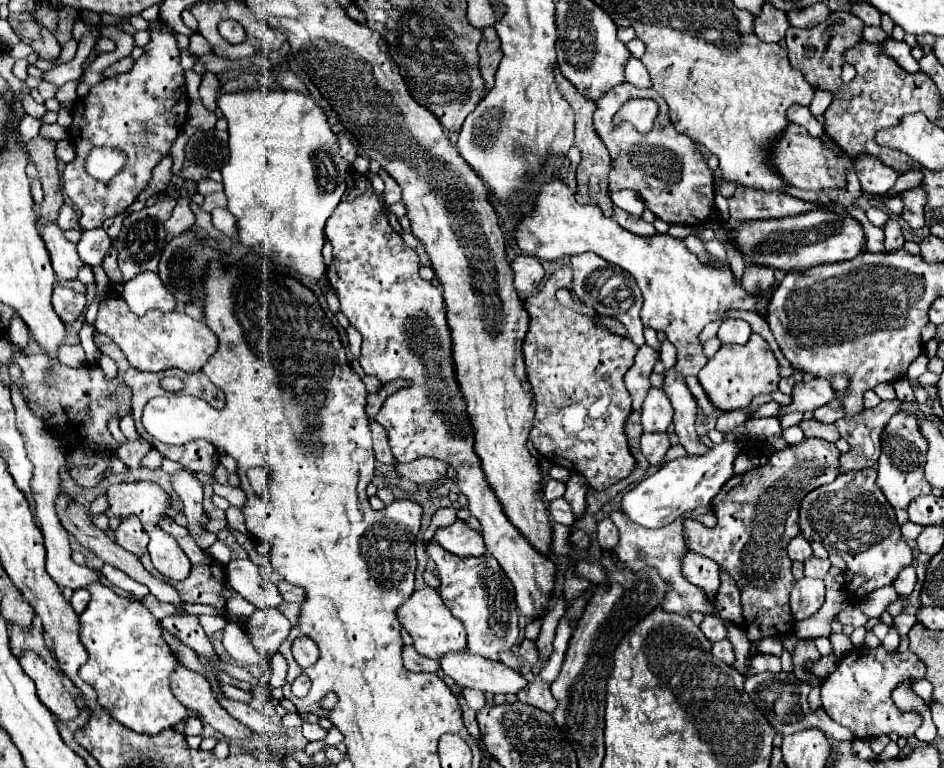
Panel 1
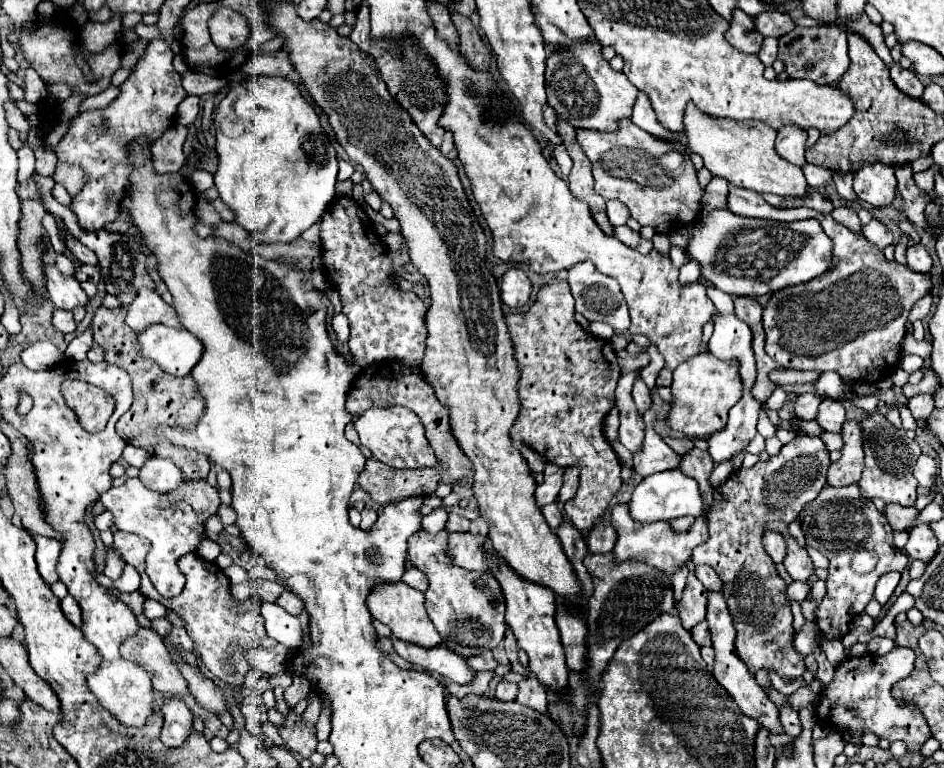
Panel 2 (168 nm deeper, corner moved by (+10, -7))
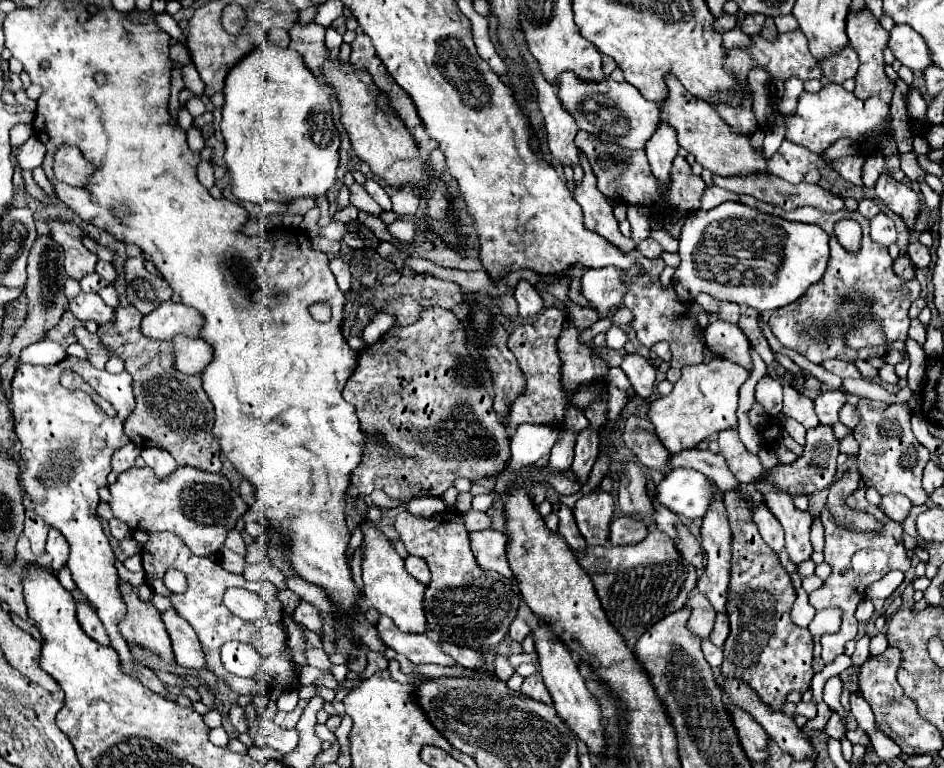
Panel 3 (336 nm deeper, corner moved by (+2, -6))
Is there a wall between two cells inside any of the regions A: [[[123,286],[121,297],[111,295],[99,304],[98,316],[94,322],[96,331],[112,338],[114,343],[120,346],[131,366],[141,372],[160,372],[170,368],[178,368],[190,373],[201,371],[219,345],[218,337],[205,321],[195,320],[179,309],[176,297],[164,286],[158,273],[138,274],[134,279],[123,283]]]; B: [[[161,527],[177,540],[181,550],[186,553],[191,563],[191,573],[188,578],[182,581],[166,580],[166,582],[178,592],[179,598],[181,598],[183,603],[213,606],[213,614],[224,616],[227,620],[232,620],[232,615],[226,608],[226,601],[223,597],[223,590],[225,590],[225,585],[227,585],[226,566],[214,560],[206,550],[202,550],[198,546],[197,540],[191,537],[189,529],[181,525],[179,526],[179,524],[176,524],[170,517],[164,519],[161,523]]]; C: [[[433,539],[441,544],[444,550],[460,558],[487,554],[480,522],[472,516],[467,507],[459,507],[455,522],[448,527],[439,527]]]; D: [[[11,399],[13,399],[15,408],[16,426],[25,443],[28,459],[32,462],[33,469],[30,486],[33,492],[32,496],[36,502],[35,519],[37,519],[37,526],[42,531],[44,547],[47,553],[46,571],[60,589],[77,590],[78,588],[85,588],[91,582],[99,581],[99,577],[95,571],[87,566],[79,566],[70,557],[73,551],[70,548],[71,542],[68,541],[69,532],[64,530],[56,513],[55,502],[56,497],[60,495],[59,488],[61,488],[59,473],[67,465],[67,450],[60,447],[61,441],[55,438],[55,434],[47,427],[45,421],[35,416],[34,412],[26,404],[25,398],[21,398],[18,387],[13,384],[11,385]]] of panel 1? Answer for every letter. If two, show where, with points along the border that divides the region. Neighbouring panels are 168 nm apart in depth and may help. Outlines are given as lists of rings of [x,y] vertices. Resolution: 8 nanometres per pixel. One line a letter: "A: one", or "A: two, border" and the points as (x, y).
A: two, border (121, 296), (129, 309), (140, 316), (151, 309), (162, 312), (172, 312), (179, 309)
B: one
C: two, border (456, 518), (462, 519), (470, 527), (480, 531)
D: one

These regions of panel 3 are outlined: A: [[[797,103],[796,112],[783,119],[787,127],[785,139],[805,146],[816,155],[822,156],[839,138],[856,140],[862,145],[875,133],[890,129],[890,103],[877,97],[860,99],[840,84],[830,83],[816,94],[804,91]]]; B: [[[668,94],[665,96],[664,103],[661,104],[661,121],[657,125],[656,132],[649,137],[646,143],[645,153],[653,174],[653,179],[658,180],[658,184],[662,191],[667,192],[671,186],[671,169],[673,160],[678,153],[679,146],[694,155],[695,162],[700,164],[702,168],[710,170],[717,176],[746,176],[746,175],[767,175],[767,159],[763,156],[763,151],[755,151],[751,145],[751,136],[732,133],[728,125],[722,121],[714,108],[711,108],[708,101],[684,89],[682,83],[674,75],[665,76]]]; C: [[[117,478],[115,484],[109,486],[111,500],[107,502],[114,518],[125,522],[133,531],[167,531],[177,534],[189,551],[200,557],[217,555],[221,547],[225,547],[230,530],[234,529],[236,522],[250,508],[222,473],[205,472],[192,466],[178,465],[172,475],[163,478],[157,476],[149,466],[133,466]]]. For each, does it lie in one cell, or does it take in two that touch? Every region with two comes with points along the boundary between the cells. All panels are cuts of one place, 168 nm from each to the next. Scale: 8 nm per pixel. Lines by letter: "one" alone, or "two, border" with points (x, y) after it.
A: one
B: two, border (661, 121), (663, 120), (673, 129), (679, 145)
C: one

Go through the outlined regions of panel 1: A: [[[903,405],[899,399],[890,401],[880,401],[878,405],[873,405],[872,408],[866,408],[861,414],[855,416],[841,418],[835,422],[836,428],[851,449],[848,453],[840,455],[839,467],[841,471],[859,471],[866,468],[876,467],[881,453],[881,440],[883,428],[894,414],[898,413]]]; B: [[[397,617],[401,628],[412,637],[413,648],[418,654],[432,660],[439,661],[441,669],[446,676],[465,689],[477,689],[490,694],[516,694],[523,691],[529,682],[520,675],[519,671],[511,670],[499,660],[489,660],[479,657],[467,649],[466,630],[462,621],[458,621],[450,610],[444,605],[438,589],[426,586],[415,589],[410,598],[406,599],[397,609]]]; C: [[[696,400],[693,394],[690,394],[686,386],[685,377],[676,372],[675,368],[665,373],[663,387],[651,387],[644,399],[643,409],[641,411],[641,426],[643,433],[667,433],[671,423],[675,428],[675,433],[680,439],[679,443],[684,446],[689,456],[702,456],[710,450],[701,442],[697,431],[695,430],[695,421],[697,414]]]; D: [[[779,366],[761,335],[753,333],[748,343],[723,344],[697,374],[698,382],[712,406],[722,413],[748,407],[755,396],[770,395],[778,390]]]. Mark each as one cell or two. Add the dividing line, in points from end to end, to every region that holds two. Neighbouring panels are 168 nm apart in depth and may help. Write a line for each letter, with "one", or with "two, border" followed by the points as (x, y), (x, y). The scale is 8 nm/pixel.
A: one
B: two, border (466, 649), (447, 651), (439, 660)
C: two, border (663, 387), (665, 396), (673, 410), (673, 422)
D: one

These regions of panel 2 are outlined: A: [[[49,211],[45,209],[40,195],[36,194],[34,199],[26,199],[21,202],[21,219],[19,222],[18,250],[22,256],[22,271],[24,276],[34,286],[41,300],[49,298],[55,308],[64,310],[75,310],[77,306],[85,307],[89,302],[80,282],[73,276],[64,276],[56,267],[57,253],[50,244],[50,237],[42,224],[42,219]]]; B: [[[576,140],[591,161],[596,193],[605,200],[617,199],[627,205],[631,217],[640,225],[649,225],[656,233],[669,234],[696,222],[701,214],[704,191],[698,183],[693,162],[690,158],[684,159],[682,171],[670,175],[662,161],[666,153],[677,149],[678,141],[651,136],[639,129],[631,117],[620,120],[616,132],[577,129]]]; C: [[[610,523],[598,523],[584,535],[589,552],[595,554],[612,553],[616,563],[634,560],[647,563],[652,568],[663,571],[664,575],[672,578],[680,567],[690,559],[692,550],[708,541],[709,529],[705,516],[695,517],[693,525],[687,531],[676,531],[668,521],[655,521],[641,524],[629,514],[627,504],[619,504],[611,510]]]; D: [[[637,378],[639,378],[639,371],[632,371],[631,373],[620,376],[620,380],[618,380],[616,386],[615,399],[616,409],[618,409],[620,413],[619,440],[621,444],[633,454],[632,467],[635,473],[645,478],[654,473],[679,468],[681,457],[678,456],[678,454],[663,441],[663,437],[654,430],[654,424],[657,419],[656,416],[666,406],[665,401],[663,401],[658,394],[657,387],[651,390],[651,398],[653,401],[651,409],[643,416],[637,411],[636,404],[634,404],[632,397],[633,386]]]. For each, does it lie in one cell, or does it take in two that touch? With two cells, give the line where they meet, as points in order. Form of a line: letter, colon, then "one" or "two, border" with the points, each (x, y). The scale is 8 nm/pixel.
A: two, border (54, 263), (49, 262), (44, 267), (44, 288), (47, 297)
B: one
C: two, border (610, 522), (616, 534), (611, 552)
D: two, border (643, 416), (644, 436), (640, 447), (633, 454)

